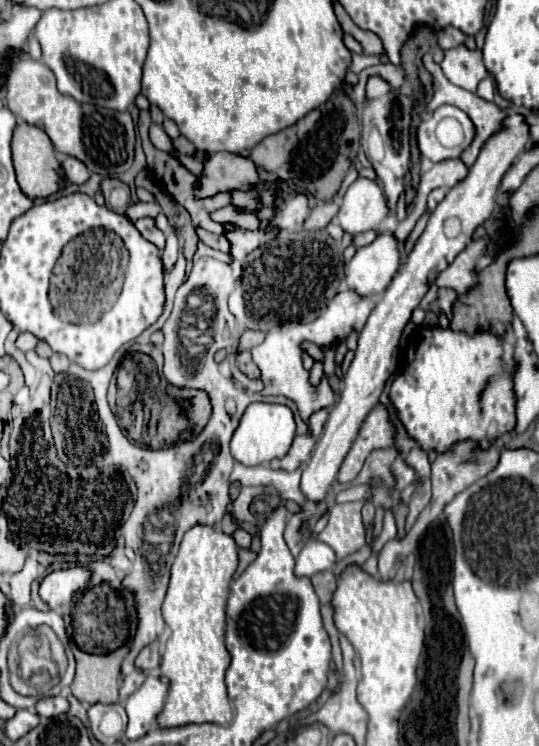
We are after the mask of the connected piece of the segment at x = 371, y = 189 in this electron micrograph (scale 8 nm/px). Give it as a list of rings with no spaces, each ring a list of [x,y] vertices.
[[[357,178],[343,198],[337,220],[345,232],[355,236],[365,230],[379,228],[381,220],[387,218],[387,214],[389,208],[381,186],[375,180]]]

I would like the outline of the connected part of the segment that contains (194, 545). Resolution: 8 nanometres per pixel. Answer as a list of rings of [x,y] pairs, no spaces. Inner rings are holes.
[[[195,526],[185,534],[171,566],[171,580],[161,608],[171,632],[159,664],[161,676],[169,682],[165,706],[157,716],[159,728],[203,722],[229,724],[233,718],[225,686],[225,670],[231,664],[225,648],[225,604],[235,570],[237,544],[229,534],[213,526]]]

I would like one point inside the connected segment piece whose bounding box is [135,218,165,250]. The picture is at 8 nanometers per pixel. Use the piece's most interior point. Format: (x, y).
(146, 226)

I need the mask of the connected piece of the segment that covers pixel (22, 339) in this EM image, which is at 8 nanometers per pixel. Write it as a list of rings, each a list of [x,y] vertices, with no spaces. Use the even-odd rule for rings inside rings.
[[[19,334],[19,338],[15,340],[15,346],[21,350],[21,352],[29,352],[29,350],[33,350],[35,346],[37,346],[37,338],[33,336],[33,334]]]

